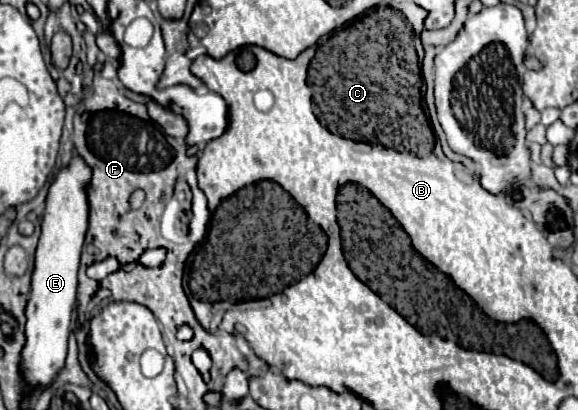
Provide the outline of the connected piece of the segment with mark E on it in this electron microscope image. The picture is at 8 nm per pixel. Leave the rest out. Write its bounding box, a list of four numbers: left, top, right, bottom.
[22,156,90,386]

